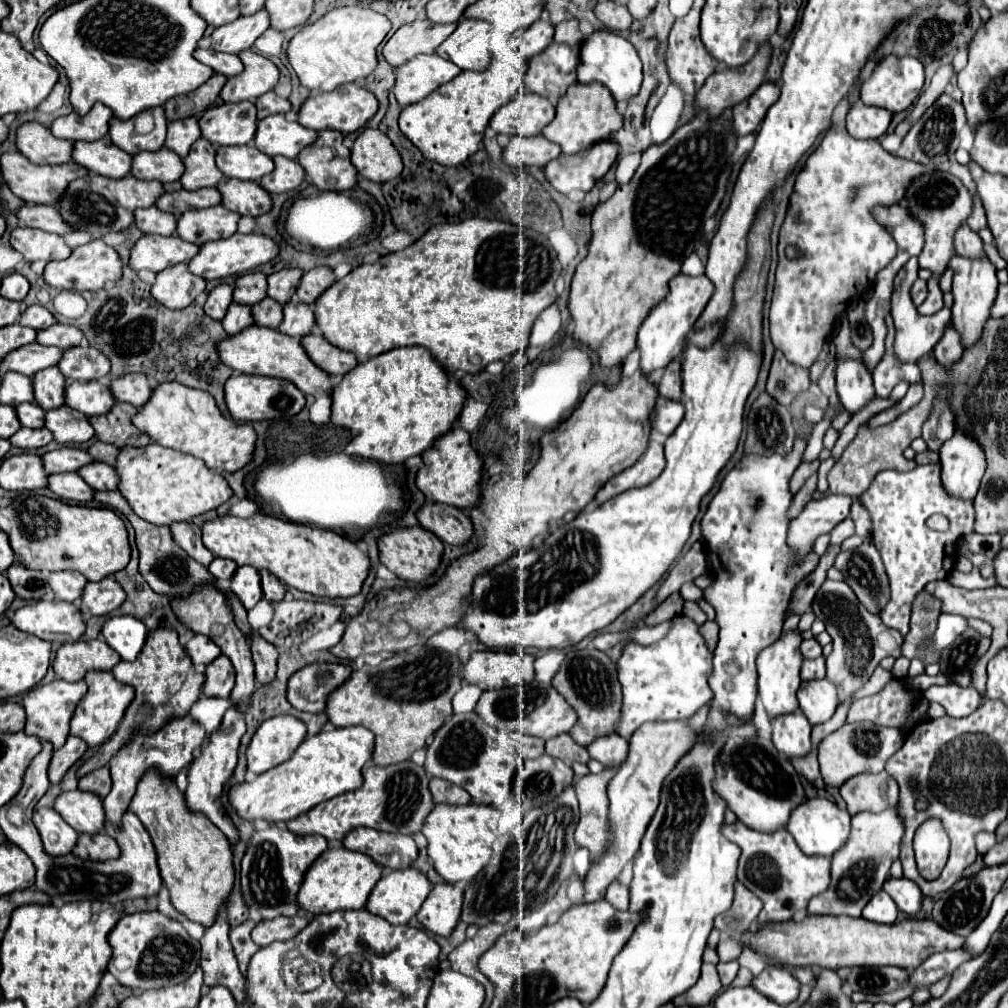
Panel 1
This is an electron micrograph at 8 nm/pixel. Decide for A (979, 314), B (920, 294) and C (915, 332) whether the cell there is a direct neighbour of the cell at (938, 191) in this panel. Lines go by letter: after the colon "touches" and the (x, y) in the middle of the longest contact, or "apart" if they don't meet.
A: touches (949, 260)
B: touches (926, 295)
C: touches (927, 314)

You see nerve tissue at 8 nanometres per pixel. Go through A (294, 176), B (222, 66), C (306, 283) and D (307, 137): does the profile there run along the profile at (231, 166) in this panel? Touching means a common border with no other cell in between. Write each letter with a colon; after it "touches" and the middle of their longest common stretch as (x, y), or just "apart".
A: touches (270, 172)
B: apart
C: apart
D: touches (260, 150)

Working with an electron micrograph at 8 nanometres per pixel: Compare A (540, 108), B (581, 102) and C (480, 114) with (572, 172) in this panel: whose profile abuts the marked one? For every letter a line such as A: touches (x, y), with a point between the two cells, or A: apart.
A: apart
B: touches (586, 148)
C: apart

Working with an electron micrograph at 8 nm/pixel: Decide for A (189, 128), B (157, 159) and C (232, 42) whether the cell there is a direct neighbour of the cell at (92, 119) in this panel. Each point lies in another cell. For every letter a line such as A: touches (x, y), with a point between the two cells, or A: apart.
A: apart
B: apart
C: apart

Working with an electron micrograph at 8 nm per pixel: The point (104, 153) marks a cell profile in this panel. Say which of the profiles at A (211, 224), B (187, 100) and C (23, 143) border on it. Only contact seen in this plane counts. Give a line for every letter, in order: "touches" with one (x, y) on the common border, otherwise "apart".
A: apart
B: apart
C: touches (71, 151)

